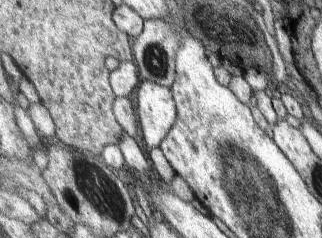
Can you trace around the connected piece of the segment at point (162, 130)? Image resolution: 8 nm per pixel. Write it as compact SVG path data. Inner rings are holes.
M144 80L137 91L139 125L147 149L159 147L179 118L173 90Z

